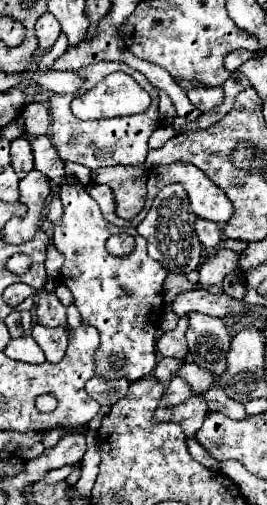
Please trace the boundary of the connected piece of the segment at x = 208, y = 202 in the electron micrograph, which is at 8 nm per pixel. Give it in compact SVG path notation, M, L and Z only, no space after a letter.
M182 161L170 163L170 165L158 165L158 167L154 167L154 169L150 171L148 183L146 183L146 187L148 187L148 197L146 197L146 205L144 205L144 209L142 209L144 213L148 213L148 209L150 209L150 205L152 205L152 199L156 197L156 193L158 193L162 187L166 187L166 181L168 181L168 183L178 181L178 183L182 183L182 185L186 187L186 191L188 191L188 195L190 195L192 209L194 209L194 213L196 213L198 217L208 219L208 221L216 221L216 223L226 223L226 221L232 217L234 207L232 207L232 201L224 195L224 191L222 191L218 185L214 185L200 169L196 169L194 165L186 165L186 163L182 163Z

